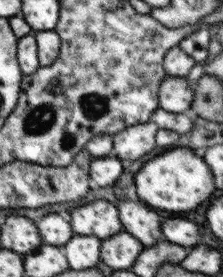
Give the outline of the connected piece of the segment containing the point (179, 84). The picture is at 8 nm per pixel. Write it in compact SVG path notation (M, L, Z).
M166 75L158 94L159 108L179 114L188 111L194 99L185 77Z

